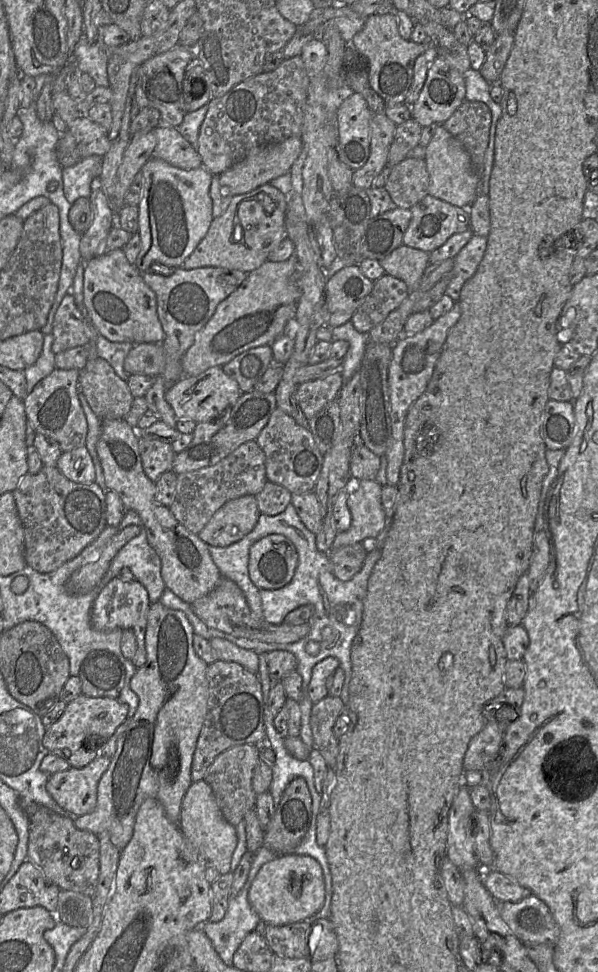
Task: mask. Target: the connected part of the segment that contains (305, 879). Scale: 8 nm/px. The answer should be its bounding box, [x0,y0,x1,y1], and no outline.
[248,854,325,926]

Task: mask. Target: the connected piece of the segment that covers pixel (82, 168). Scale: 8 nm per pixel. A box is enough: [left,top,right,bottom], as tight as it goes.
[63,156,103,204]

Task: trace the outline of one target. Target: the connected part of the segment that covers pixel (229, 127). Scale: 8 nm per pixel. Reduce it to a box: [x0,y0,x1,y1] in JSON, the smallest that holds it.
[197,55,309,175]

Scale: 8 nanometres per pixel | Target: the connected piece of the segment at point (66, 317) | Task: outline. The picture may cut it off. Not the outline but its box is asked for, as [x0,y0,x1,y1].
[52,293,100,354]

